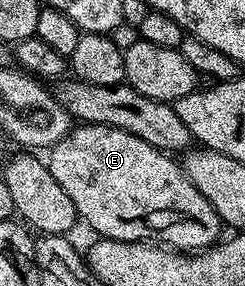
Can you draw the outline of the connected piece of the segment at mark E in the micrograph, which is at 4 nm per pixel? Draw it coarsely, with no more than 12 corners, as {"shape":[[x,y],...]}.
{"shape":[[76,124],[53,179],[100,238],[202,251],[221,222],[170,152]]}

